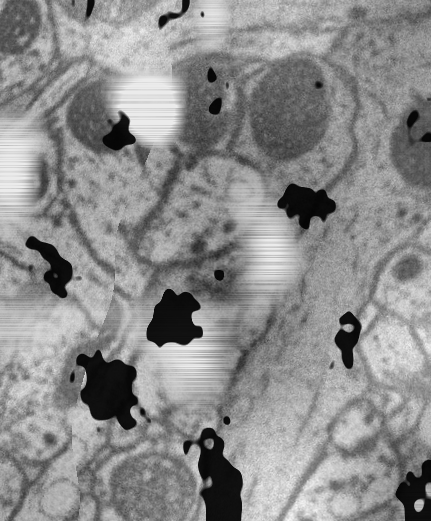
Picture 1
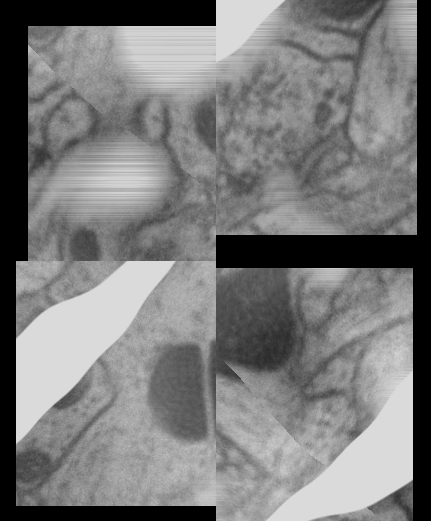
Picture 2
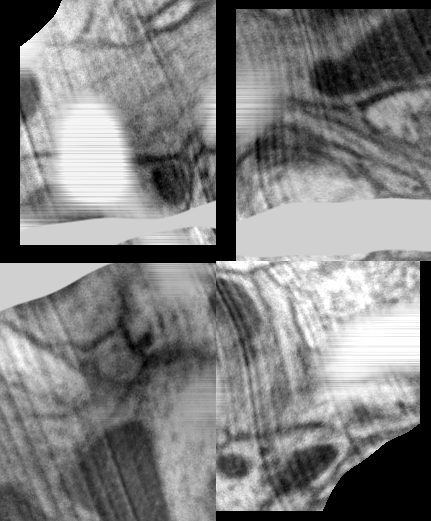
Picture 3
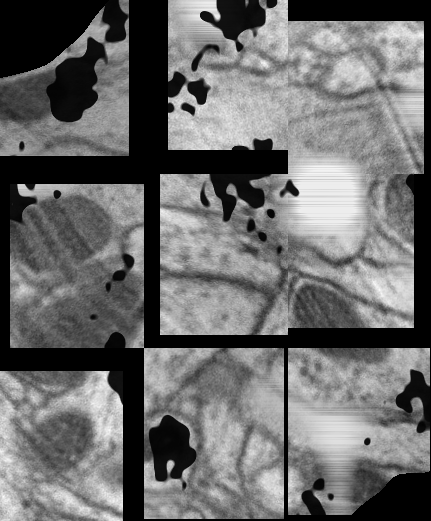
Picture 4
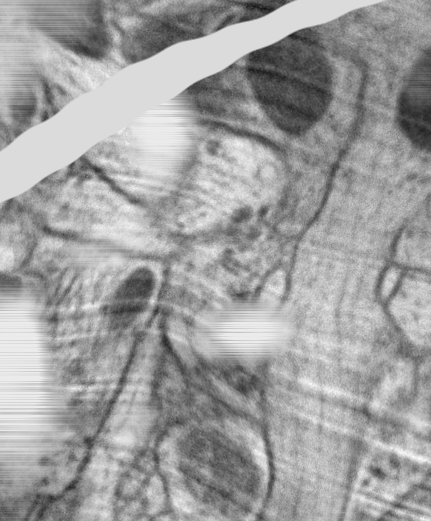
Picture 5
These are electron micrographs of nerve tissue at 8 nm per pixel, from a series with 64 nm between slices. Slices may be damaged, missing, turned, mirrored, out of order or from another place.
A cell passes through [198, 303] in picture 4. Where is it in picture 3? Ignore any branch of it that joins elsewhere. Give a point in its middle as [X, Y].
[145, 477]

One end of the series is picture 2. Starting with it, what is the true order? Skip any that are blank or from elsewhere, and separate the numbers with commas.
2, 3, 5, 1, 4

